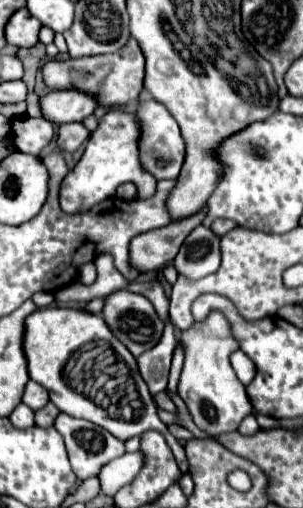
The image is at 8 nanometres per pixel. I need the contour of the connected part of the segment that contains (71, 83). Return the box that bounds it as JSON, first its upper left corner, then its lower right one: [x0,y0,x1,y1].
[43,37,145,107]

